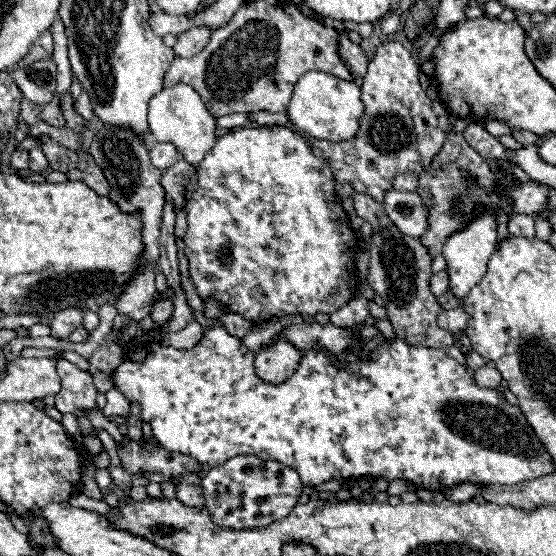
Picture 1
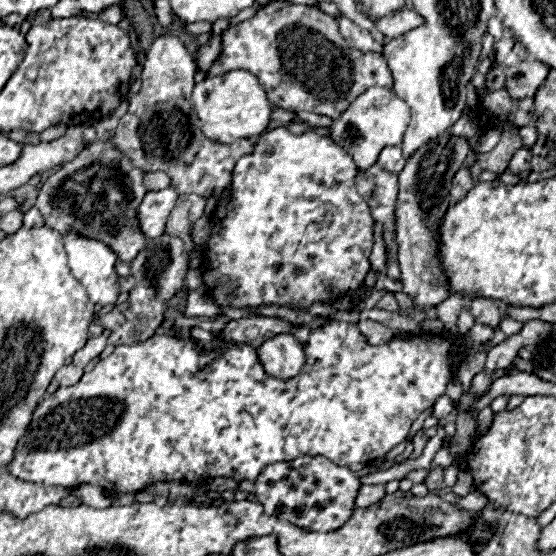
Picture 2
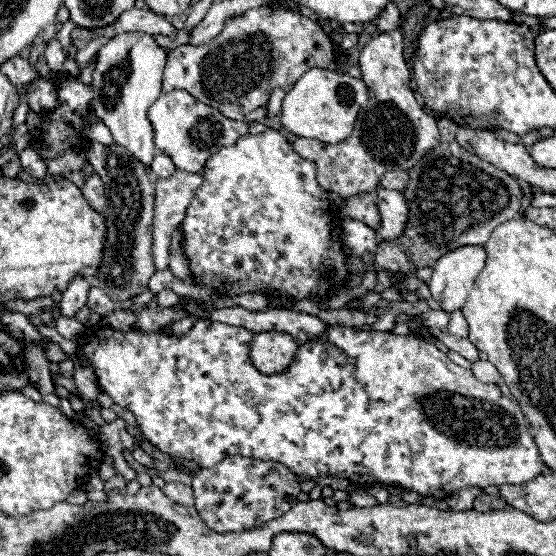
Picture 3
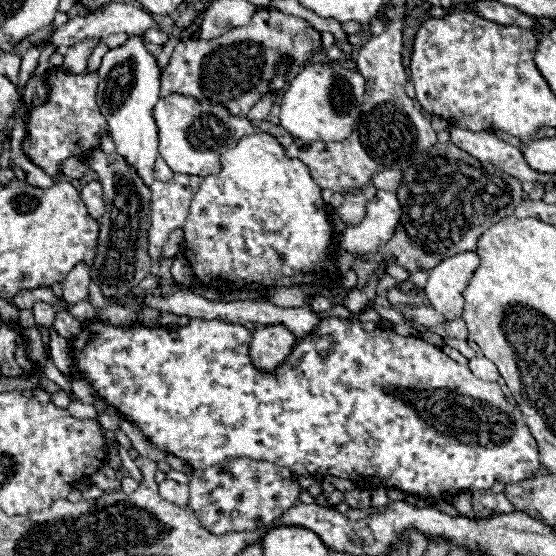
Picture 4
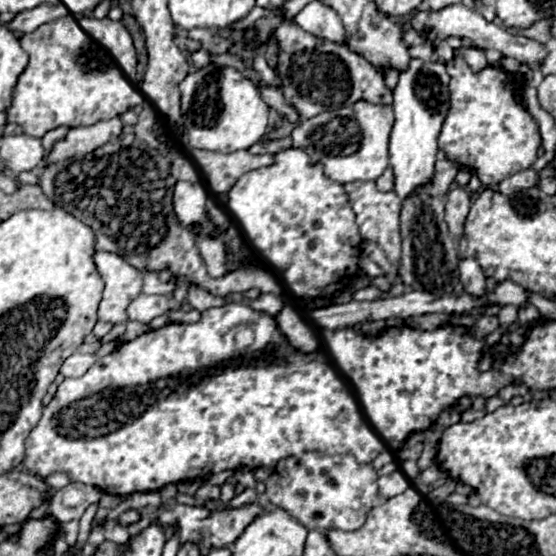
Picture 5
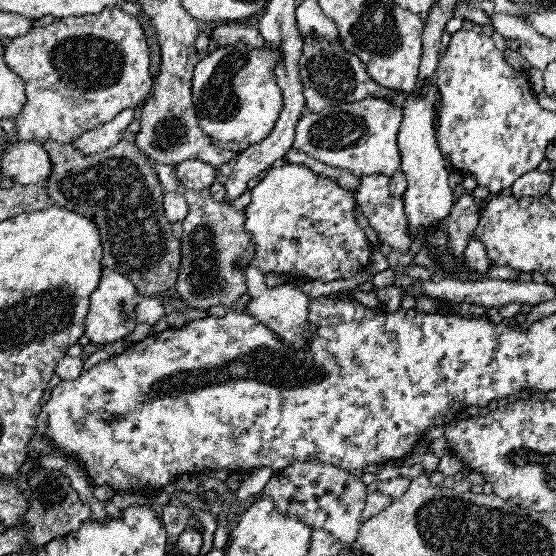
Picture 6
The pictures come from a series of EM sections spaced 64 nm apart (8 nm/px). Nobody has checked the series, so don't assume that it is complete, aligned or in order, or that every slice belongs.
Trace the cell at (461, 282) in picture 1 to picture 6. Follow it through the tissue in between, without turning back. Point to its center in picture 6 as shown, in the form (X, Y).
(112, 316)

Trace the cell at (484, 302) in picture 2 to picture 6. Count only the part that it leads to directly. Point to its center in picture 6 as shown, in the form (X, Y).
(475, 257)

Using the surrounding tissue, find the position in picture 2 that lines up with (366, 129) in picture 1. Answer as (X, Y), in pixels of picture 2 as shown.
(189, 129)

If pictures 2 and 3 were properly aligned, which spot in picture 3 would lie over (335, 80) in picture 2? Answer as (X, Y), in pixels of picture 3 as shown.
(220, 80)

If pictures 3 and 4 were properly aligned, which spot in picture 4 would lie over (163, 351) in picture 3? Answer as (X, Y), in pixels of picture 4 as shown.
(163, 351)

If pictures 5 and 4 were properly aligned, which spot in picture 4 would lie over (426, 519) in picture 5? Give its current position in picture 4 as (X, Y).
(139, 526)

